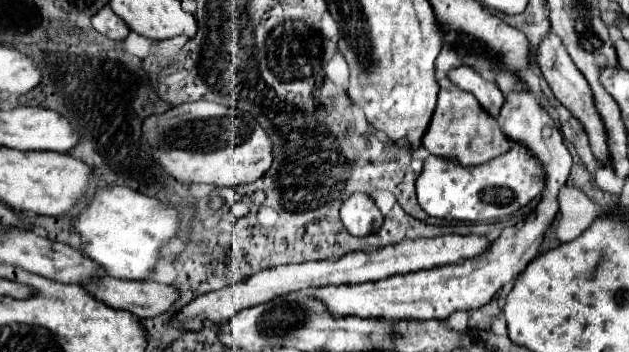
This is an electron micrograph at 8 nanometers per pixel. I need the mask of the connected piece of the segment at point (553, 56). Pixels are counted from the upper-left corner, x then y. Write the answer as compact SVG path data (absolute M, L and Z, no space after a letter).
M547 35L547 39L543 39L543 43L539 43L539 47L535 49L535 61L545 77L545 81L549 83L553 95L573 113L573 117L577 117L587 135L589 135L589 143L591 143L591 149L595 153L595 157L601 161L601 163L609 163L609 153L607 153L607 137L605 137L605 129L603 129L603 121L593 105L593 93L591 93L591 87L589 83L585 81L585 77L581 75L581 71L573 65L571 57L567 55L567 49L563 47L561 39L557 35Z

